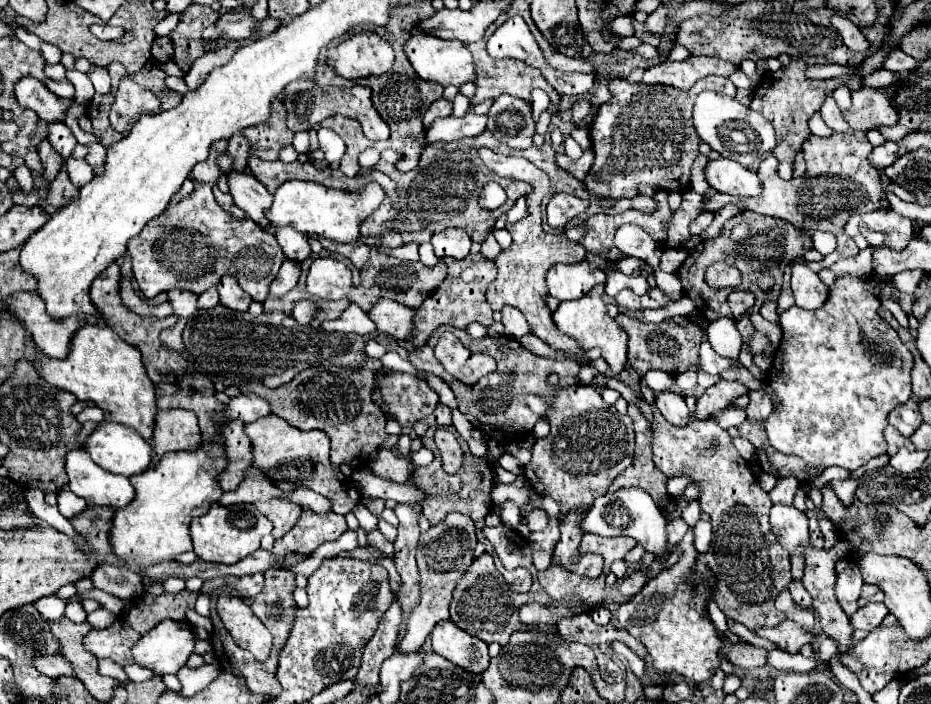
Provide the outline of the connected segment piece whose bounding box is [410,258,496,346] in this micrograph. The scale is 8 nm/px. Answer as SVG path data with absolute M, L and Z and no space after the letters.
M444 258L446 266L448 266L448 276L446 280L440 284L440 288L430 294L422 308L416 308L416 316L414 316L414 338L410 340L414 346L424 346L428 342L428 338L432 336L432 332L442 326L442 324L450 324L454 328L466 328L472 322L480 322L484 326L494 324L492 320L492 308L486 302L486 288L488 284L496 278L496 266L488 264L486 260L482 262L474 262L470 258L464 260L454 260L454 258Z

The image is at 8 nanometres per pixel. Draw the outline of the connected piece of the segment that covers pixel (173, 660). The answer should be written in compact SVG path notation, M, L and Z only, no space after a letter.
M164 620L146 632L132 648L134 662L158 676L176 674L194 652L196 636L188 620Z

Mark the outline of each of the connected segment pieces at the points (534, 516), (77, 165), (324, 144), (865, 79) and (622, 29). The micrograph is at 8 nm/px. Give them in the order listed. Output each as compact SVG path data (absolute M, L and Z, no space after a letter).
M532 510L528 514L528 528L530 532L540 532L548 524L548 516L544 510Z
M70 156L70 158L64 162L64 166L66 166L66 170L68 170L68 176L70 176L72 184L78 186L78 188L82 188L84 184L88 184L88 182L94 178L94 172L92 172L92 168L88 166L88 162L86 162L84 158L72 158L72 156Z
M320 128L318 130L318 144L320 144L320 150L324 152L328 162L336 162L344 156L346 146L344 146L342 138L336 132L332 132L330 128Z
M878 70L878 72L872 72L868 76L862 76L862 84L864 86L872 86L872 88L882 88L882 86L888 86L888 84L894 82L894 74L896 72Z
M618 16L612 24L612 32L618 36L632 36L634 34L634 26L632 26L632 16Z

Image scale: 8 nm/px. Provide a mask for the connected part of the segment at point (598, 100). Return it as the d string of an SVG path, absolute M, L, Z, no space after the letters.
M602 76L602 78L600 78L600 86L598 86L596 94L592 96L592 104L594 104L594 106L600 106L600 104L604 104L604 102L608 102L608 100L610 100L608 80L606 80L606 76Z

